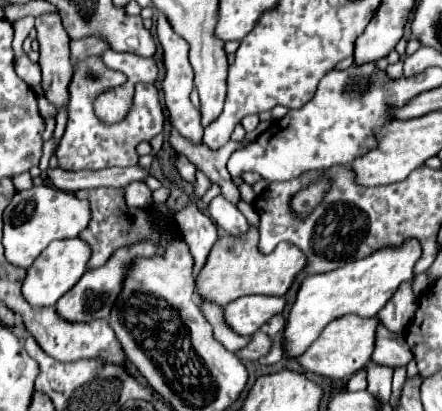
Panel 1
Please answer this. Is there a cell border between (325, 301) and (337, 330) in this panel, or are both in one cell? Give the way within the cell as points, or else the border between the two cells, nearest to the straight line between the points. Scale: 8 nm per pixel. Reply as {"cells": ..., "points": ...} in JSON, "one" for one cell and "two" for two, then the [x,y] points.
{"cells":"two","points":[[313,343],[318,338],[318,335],[321,335],[322,329],[328,323],[346,315],[362,317]]}

